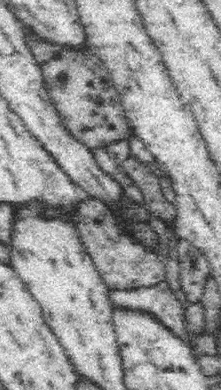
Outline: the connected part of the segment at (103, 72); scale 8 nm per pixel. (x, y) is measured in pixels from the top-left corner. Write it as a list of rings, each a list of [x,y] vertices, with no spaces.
[[[27,23],[22,35],[41,70],[47,95],[58,111],[58,121],[74,141],[94,150],[135,136],[111,71],[88,44],[83,41],[82,44],[68,45],[62,44],[61,40],[49,40]]]

